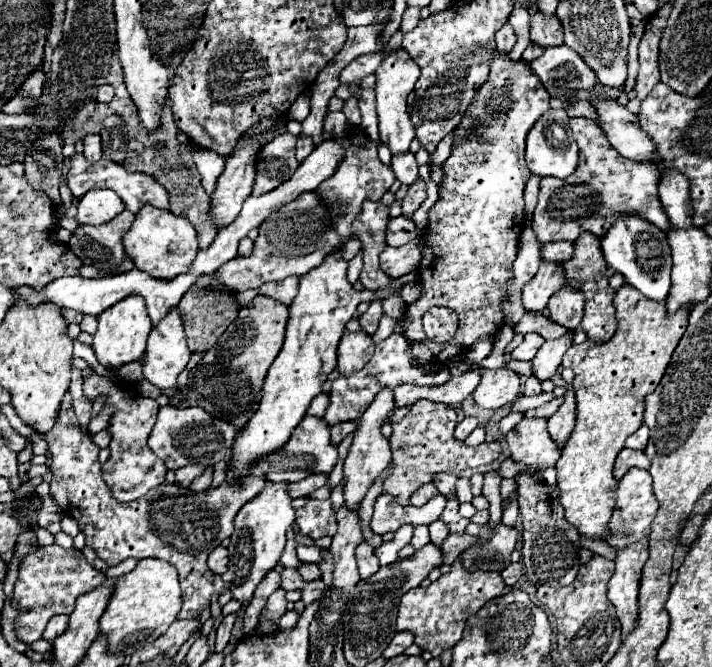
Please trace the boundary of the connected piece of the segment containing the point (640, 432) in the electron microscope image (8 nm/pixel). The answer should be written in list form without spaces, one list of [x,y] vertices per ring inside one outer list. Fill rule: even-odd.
[[[642,424],[632,436],[628,436],[626,446],[628,448],[636,448],[636,450],[644,450],[646,444],[648,444],[648,428]]]

